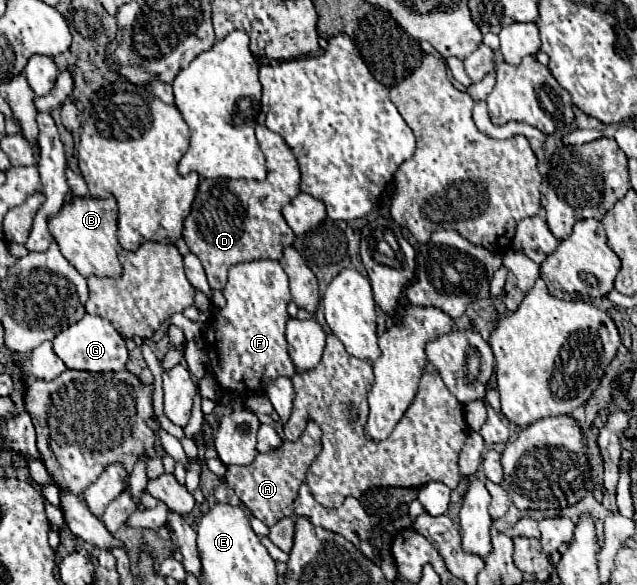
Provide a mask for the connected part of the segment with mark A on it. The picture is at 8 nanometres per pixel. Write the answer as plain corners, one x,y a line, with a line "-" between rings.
308,419
306,429
298,441
284,439
284,443
278,449
268,451
268,453
258,453
252,465
228,467
226,483
234,489
234,493
240,497
244,507
254,517
258,517
268,527
272,527
282,517
294,515
294,497
298,493
300,483
304,481
304,475
310,463
320,453
320,437
322,437
320,427
312,419

